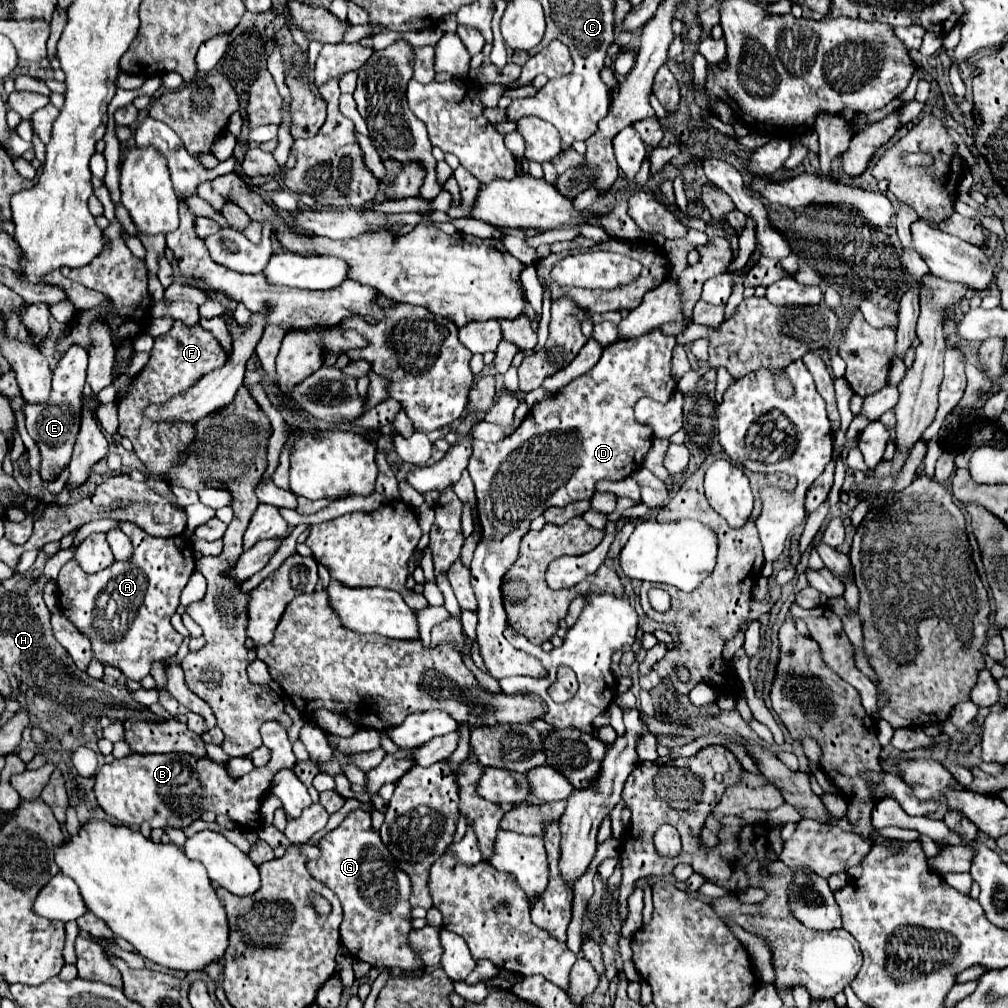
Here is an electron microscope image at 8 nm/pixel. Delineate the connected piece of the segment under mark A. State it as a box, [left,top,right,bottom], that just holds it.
[57,524,195,682]

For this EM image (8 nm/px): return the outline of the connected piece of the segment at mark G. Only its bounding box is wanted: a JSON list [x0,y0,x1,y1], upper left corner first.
[307,812,423,968]

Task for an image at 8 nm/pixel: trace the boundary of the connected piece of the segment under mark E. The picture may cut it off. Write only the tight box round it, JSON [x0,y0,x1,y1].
[25,346,87,480]

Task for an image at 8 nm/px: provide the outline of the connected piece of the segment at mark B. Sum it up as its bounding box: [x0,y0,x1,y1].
[95,722,297,830]

